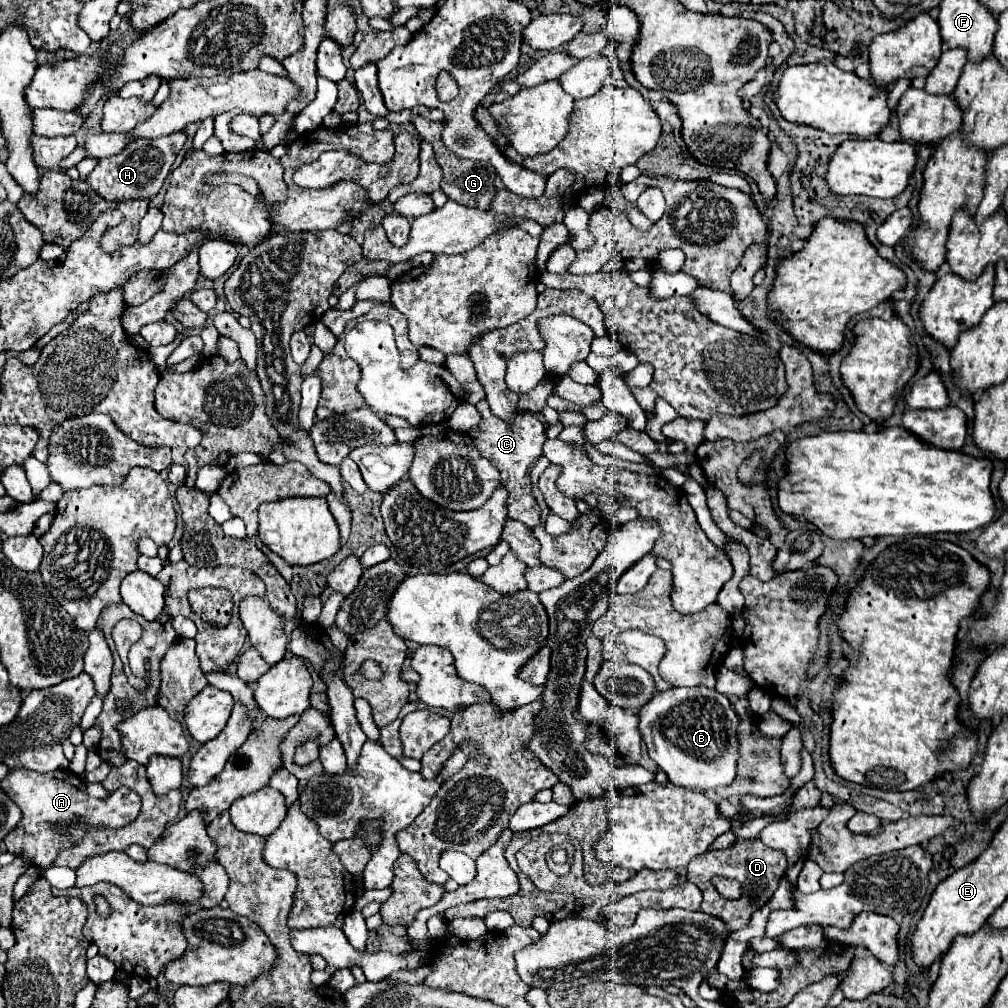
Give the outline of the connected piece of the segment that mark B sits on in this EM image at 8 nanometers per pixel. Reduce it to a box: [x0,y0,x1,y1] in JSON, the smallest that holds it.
[639,686,739,790]

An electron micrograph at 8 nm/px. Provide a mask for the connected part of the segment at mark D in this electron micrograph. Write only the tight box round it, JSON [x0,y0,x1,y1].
[687,840,787,930]

